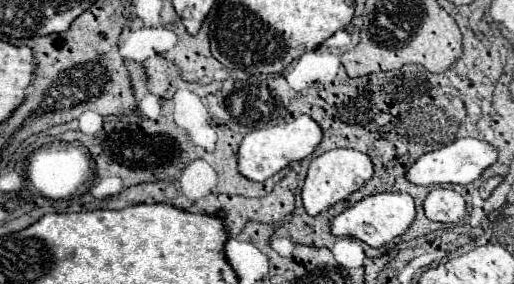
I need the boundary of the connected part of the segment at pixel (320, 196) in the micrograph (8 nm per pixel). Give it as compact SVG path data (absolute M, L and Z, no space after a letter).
M334 149L334 151L322 153L320 157L312 159L312 163L308 167L306 181L302 185L304 209L308 211L308 215L318 215L318 213L326 211L336 201L346 199L350 193L354 193L362 185L366 185L370 181L372 173L374 173L374 169L372 169L370 157L360 153L360 151L354 151L354 149Z

